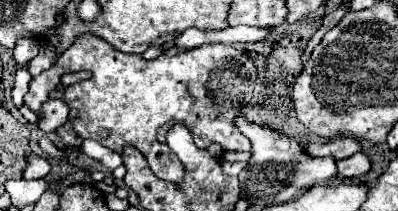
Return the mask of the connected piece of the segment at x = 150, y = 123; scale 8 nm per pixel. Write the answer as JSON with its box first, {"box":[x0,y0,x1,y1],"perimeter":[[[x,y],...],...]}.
{"box":[24,37,256,181],"perimeter":[[[78,37],[78,41],[58,57],[58,63],[52,69],[42,71],[40,75],[32,77],[30,89],[24,95],[24,105],[30,111],[34,111],[36,115],[40,115],[42,105],[50,99],[50,93],[54,91],[54,87],[58,87],[60,77],[64,73],[76,73],[76,71],[88,71],[92,77],[64,89],[64,101],[70,107],[70,115],[68,115],[68,121],[56,129],[56,133],[62,141],[62,147],[80,151],[82,141],[94,139],[94,141],[102,143],[104,147],[108,147],[116,153],[122,153],[124,147],[130,145],[134,149],[140,149],[140,153],[144,153],[146,161],[150,159],[148,165],[150,165],[152,173],[164,181],[180,181],[180,177],[184,175],[184,169],[182,169],[178,157],[166,145],[164,133],[160,131],[160,127],[166,121],[184,123],[190,129],[198,149],[206,149],[210,143],[220,143],[226,151],[234,151],[234,149],[248,151],[250,149],[250,141],[234,127],[232,119],[234,119],[234,115],[238,115],[242,111],[242,107],[248,105],[248,101],[252,97],[252,89],[256,85],[256,67],[254,67],[254,61],[250,59],[250,55],[244,49],[240,49],[238,45],[222,45],[222,43],[202,45],[202,47],[190,49],[190,51],[180,51],[174,57],[160,55],[154,61],[146,61],[140,55],[120,53],[96,37]]]}

